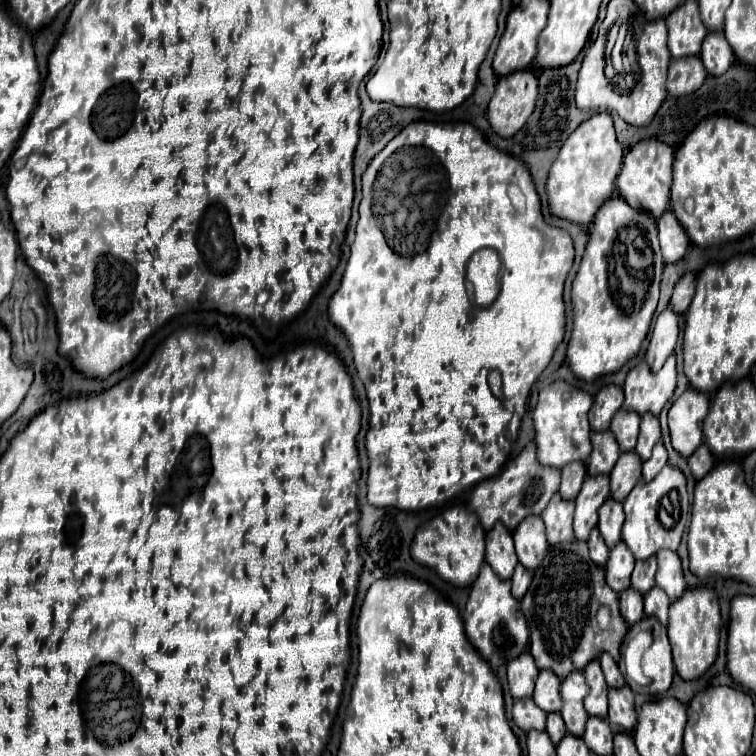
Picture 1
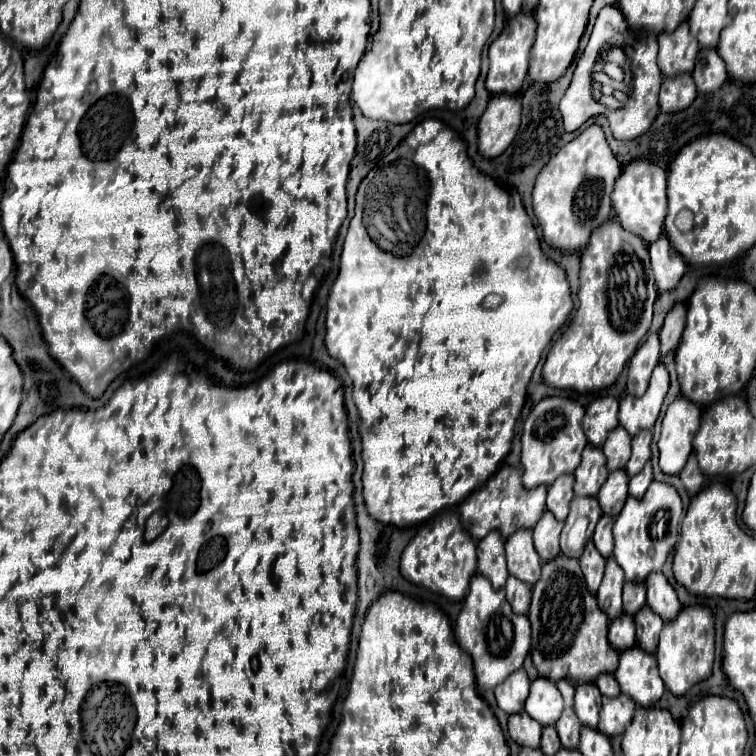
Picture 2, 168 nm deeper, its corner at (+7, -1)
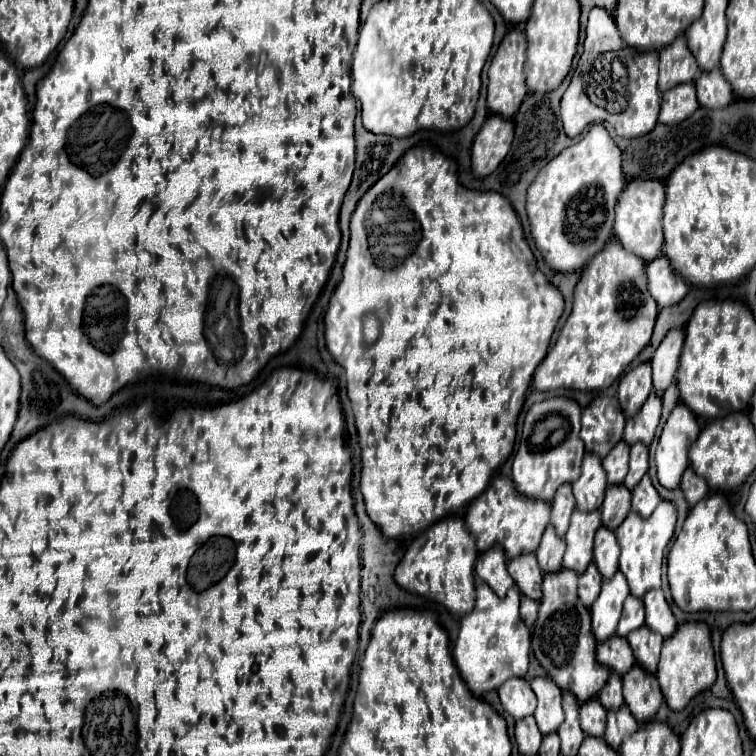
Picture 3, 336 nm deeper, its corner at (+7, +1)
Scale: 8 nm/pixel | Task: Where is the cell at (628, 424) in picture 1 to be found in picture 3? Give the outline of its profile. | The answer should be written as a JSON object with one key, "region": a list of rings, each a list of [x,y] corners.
{"region":[[[620,441],[620,445],[616,445],[616,449],[612,449],[612,453],[608,453],[608,457],[604,457],[602,465],[608,473],[608,483],[610,485],[620,485],[628,473],[628,453],[630,447]]]}

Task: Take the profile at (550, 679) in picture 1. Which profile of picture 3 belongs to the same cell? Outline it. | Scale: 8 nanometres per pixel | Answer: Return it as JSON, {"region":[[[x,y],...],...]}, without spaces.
{"region":[[[536,677],[530,681],[530,687],[538,697],[538,707],[534,717],[536,717],[540,733],[542,735],[556,733],[556,729],[564,721],[562,689],[550,677]]]}

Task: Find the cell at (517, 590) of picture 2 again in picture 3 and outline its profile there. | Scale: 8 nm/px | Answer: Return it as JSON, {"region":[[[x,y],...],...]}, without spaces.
{"region":[[[522,595],[522,601],[520,601],[520,615],[526,623],[526,627],[532,627],[538,619],[538,603],[536,601],[528,601],[528,597]]]}

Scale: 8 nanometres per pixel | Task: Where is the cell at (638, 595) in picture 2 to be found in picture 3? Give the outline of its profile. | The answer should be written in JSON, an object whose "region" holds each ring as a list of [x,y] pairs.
{"region":[[[628,595],[624,601],[620,623],[618,623],[618,635],[628,637],[630,631],[634,631],[642,625],[644,625],[644,603],[642,603],[642,599]]]}

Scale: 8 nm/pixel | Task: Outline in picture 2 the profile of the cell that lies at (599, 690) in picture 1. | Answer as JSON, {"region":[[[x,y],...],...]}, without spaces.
{"region":[[[578,683],[574,695],[574,711],[578,719],[588,727],[598,727],[600,721],[600,691],[594,683]]]}

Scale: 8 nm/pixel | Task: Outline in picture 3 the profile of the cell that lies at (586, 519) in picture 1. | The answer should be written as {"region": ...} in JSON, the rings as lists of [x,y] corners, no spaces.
{"region":[[[574,511],[570,529],[566,533],[566,553],[564,553],[564,567],[576,573],[584,573],[586,567],[592,563],[592,547],[594,547],[594,533],[602,525],[600,513],[580,513]]]}

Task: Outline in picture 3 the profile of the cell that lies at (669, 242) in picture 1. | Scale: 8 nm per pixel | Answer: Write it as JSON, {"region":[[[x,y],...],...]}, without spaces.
{"region":[[[664,255],[646,265],[646,281],[648,291],[656,299],[660,309],[680,303],[688,293],[688,283],[682,277],[676,277],[672,269],[668,269],[668,261],[664,261]]]}

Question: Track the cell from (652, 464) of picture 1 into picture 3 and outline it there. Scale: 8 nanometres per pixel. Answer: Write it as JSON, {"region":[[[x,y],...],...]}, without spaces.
{"region":[[[644,475],[642,481],[636,485],[636,489],[632,491],[632,511],[646,519],[646,517],[650,517],[654,513],[658,503],[660,503],[660,495],[654,489],[650,477]]]}

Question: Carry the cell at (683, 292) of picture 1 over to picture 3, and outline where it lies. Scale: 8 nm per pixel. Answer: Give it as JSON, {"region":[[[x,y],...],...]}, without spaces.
{"region":[[[672,329],[668,337],[660,343],[656,349],[650,365],[652,365],[652,377],[654,377],[654,391],[656,395],[662,395],[670,383],[676,377],[676,369],[680,363],[680,351],[684,345],[684,331],[682,329]]]}

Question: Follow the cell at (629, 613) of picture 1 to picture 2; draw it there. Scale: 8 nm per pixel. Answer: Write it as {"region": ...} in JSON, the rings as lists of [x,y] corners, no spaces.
{"region":[[[622,613],[620,617],[612,619],[610,629],[608,629],[608,641],[618,651],[624,651],[624,647],[628,647],[628,643],[636,643],[634,617],[628,613]]]}

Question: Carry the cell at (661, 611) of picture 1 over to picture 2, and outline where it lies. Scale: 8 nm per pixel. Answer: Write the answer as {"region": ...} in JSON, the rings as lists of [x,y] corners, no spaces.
{"region":[[[644,605],[636,615],[636,643],[640,643],[640,647],[644,647],[644,651],[656,651],[656,643],[658,643],[658,633],[664,625],[664,619],[652,611],[650,605]]]}

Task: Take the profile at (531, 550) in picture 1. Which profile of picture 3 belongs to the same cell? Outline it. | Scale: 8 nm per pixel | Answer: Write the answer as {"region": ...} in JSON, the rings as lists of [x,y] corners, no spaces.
{"region":[[[532,553],[514,557],[508,561],[508,573],[514,579],[516,587],[520,589],[522,595],[540,601],[542,599],[542,581],[544,573],[536,563],[536,557]]]}

